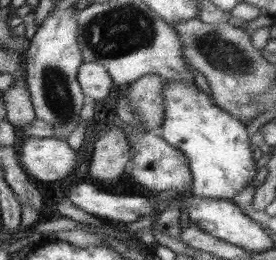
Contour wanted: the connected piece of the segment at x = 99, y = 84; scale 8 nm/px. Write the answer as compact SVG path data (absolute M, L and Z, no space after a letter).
M83 61L77 73L77 82L85 96L102 100L112 92L115 84L103 64Z

